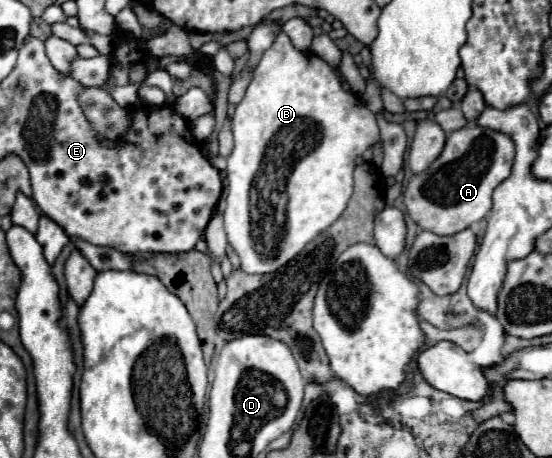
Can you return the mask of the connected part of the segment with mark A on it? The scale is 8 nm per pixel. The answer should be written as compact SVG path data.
M466 125L454 133L448 135L444 151L440 153L440 157L430 165L430 169L426 169L426 173L414 175L402 195L404 205L408 209L408 215L426 231L432 231L436 235L454 235L460 233L464 229L468 229L470 225L482 221L490 207L492 207L492 191L510 175L512 163L514 163L514 141L502 132L480 125Z

